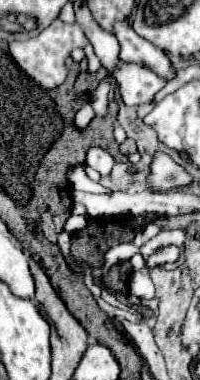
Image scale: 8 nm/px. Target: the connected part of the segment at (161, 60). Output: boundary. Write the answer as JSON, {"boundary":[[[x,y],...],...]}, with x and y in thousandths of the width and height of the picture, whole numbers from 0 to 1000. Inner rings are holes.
{"boundary":[[[635,58],[575,63],[575,95],[605,116],[605,142],[595,142],[605,163],[705,168],[835,211],[855,211],[875,200],[875,184],[865,184],[845,153],[825,147],[825,137],[795,132],[785,121],[765,121],[745,105],[675,89],[675,79]]]}

